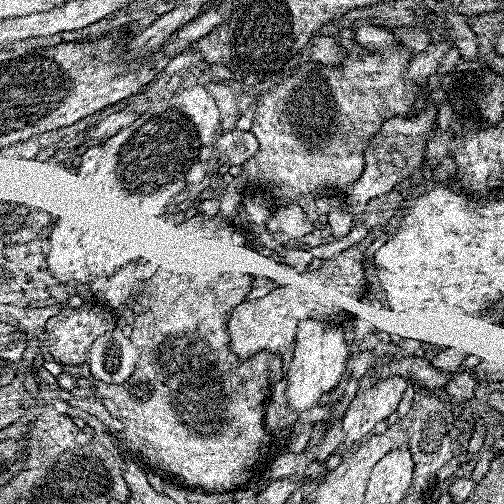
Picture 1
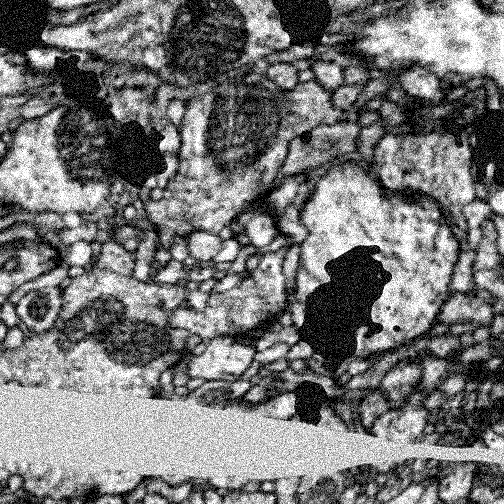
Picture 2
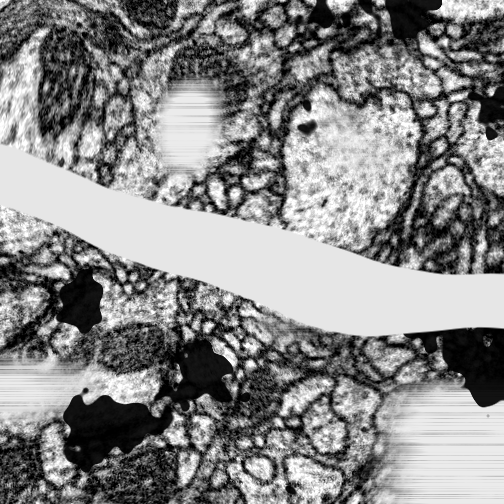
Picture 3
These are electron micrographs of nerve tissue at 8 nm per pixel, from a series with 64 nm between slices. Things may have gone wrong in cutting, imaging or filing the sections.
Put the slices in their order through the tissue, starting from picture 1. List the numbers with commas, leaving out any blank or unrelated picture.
1, 2, 3

